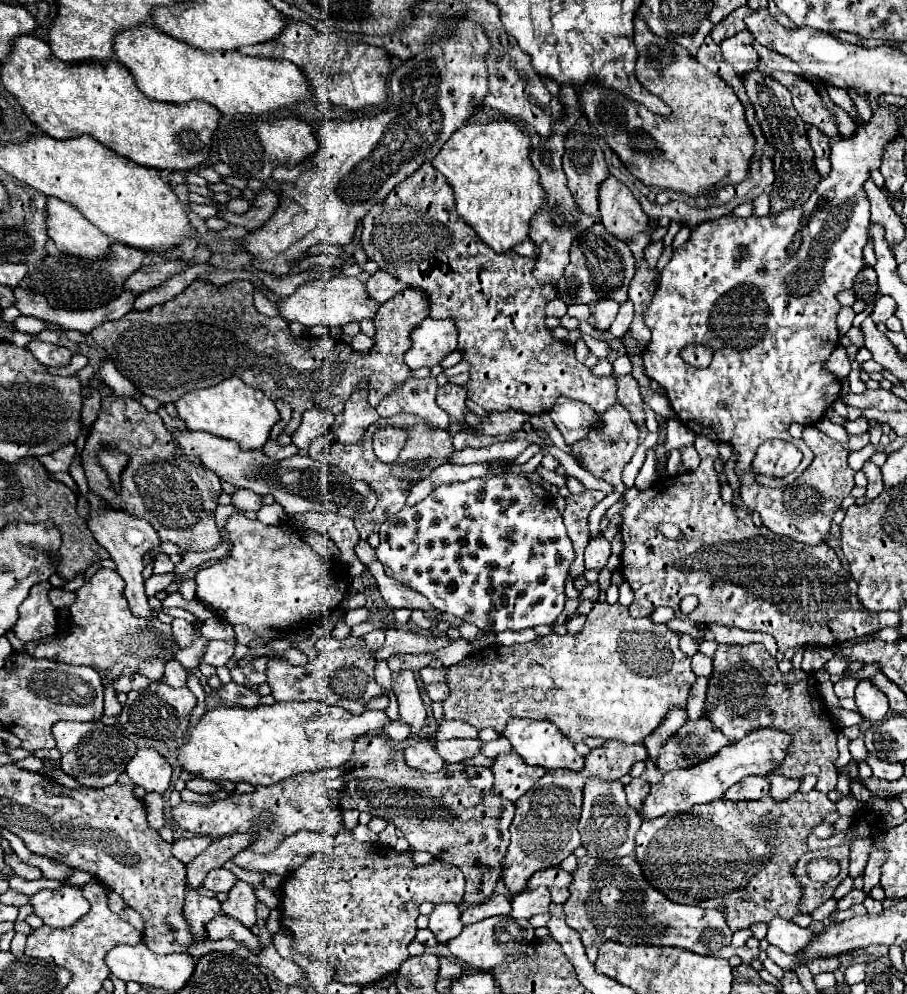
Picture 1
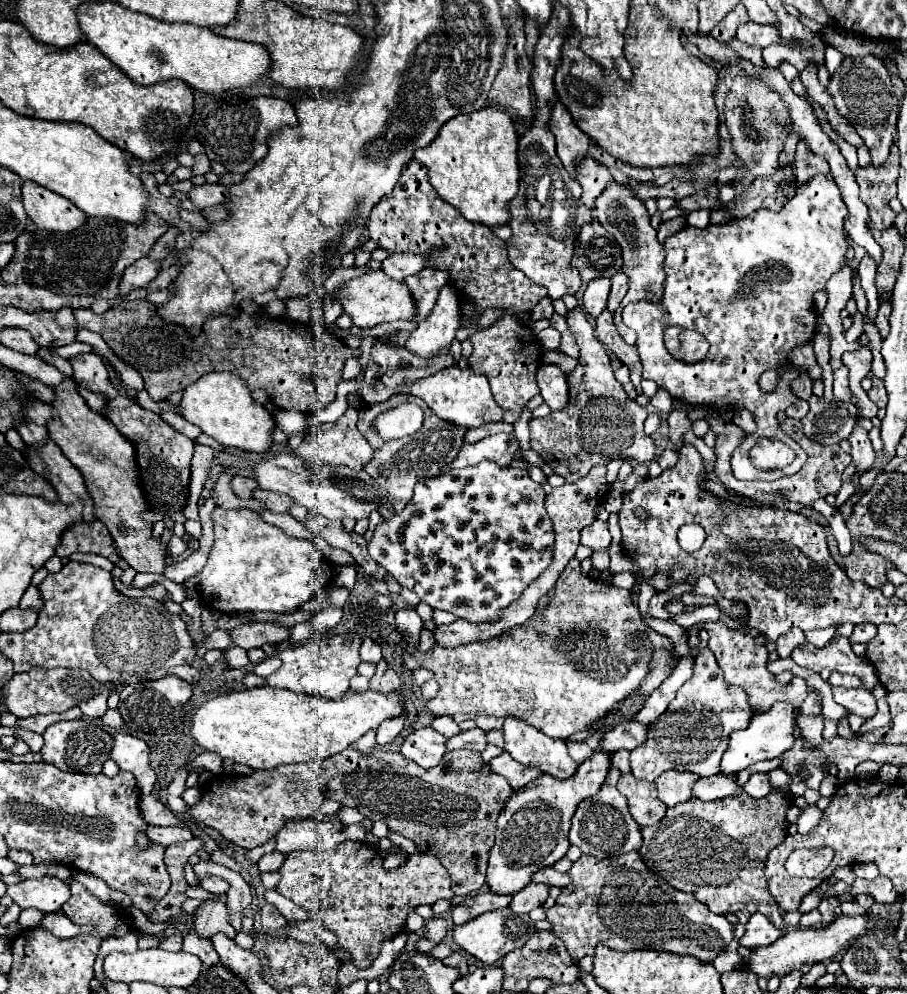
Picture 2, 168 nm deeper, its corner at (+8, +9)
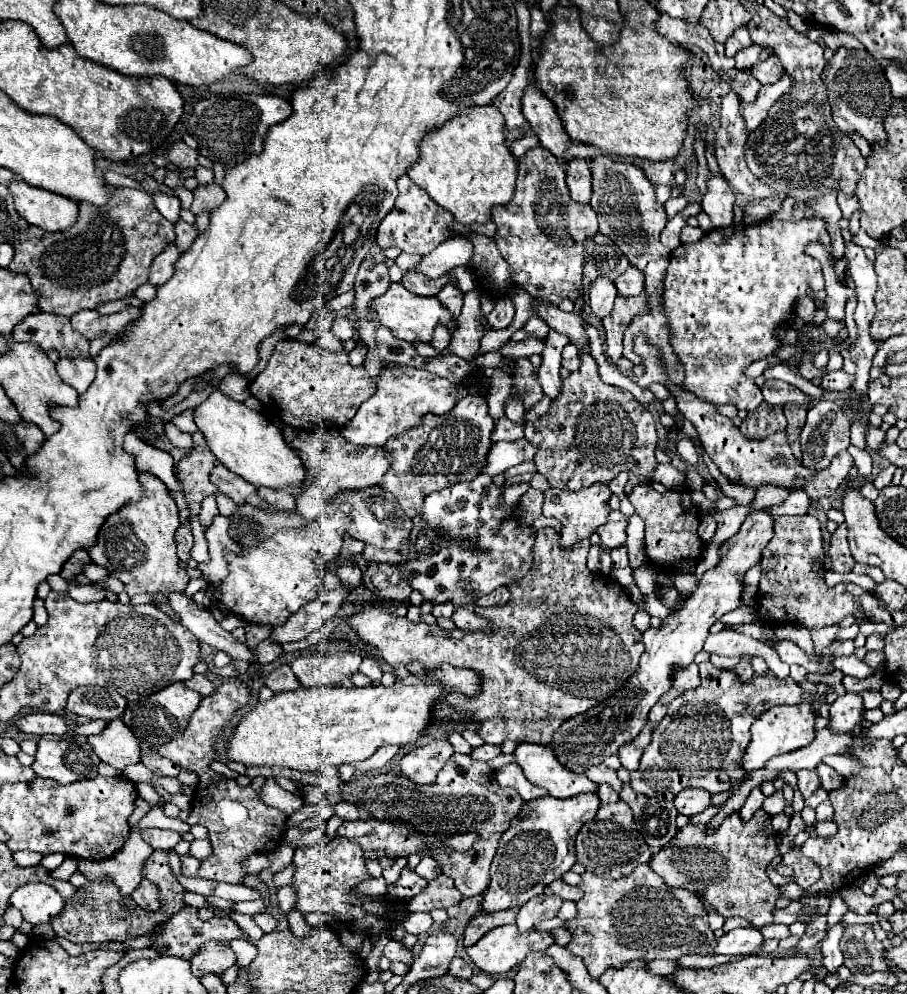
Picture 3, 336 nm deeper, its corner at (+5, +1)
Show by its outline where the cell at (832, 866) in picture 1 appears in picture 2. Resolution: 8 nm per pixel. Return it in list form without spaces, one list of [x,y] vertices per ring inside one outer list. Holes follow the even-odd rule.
[[[801,848],[789,856],[785,868],[791,876],[815,878],[831,864],[831,860],[833,860],[831,848]]]

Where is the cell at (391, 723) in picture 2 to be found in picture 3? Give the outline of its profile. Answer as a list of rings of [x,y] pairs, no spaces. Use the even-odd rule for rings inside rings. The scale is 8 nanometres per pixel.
[[[382,746],[382,748],[378,748],[366,762],[358,762],[358,764],[352,764],[352,766],[354,766],[358,772],[380,770],[380,768],[384,768],[396,754],[398,754],[398,746]]]

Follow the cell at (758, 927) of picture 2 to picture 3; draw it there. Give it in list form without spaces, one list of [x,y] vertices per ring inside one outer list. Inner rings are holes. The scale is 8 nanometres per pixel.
[[[736,928],[716,940],[714,954],[728,956],[746,956],[762,948],[762,934],[756,928]]]

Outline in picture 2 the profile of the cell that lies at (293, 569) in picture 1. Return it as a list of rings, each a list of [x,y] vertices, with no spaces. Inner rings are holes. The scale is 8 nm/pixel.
[[[215,508],[213,520],[215,544],[205,568],[195,576],[205,608],[223,614],[247,614],[257,610],[293,614],[301,604],[331,584],[333,570],[327,568],[311,540],[291,538],[247,508]]]

